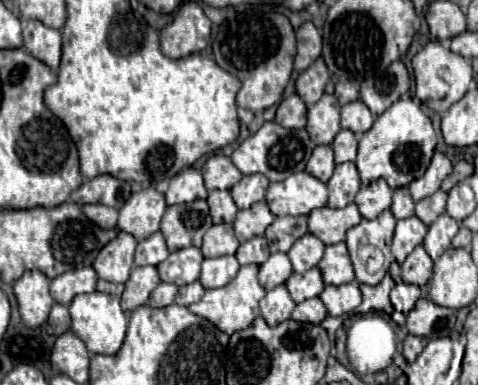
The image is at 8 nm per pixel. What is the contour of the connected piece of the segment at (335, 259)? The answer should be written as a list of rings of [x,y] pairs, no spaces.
[[[344,242],[326,246],[324,258],[318,264],[322,278],[326,284],[346,284],[354,282],[354,266],[350,262],[350,254]]]

